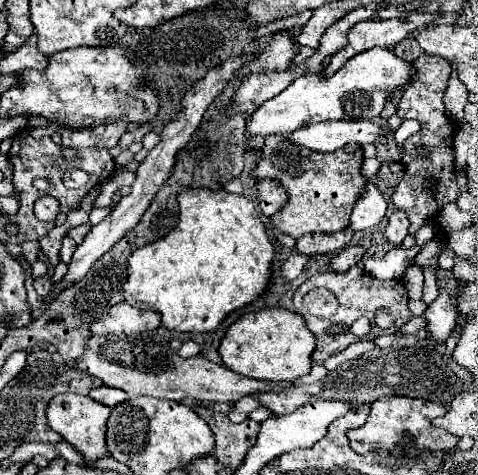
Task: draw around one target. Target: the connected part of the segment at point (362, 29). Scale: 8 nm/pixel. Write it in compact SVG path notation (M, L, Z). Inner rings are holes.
M412 11L404 19L372 19L372 21L360 21L352 27L348 33L348 45L340 51L336 51L330 57L328 67L324 69L324 75L336 73L350 57L372 49L372 47L386 47L392 49L396 43L400 43L408 33L414 29L424 29L432 25L440 13L420 13Z

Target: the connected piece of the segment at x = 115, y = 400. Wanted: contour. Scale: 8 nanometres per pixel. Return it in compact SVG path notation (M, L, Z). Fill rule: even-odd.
M104 385L92 389L92 391L90 391L90 397L96 399L96 401L100 401L102 405L108 405L108 407L114 407L114 405L122 403L124 399L128 399L128 395L126 395L124 391L112 389L112 387L104 387Z

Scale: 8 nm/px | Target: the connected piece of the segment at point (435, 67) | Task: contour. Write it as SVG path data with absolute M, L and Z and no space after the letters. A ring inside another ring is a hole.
M432 55L418 57L412 63L412 67L416 73L400 97L396 115L400 119L420 121L420 131L404 141L406 155L404 155L402 163L406 165L406 171L404 171L402 181L394 189L392 201L398 209L404 209L408 213L410 233L416 233L430 217L438 215L438 211L446 203L456 201L460 191L458 191L456 177L454 177L454 149L452 149L452 137L454 137L456 125L452 125L448 121L448 117L444 113L444 105L442 105L442 95L448 87L452 67L446 59L432 57ZM418 147L426 147L428 157L420 157L416 151Z

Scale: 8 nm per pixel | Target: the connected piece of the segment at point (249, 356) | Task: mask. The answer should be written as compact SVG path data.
M264 307L234 321L224 335L218 353L224 365L234 373L260 381L294 381L310 371L310 355L314 345L316 339L308 331L302 315L284 307Z

